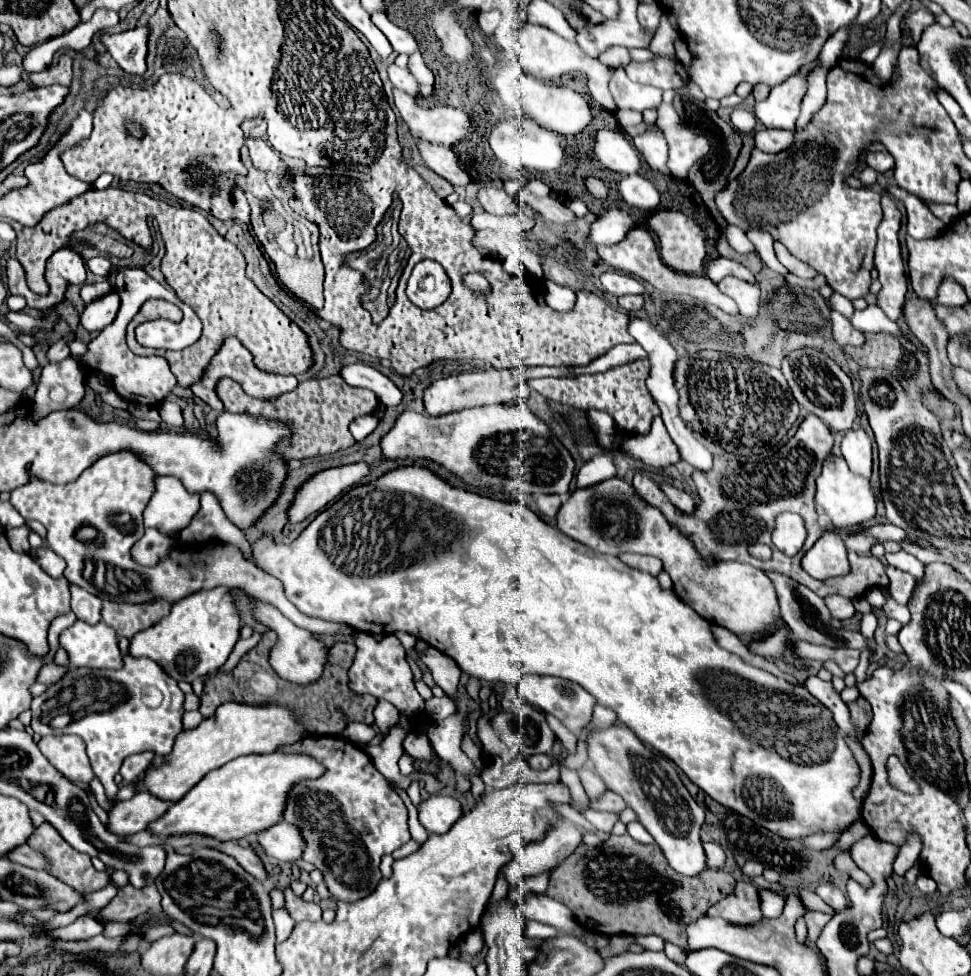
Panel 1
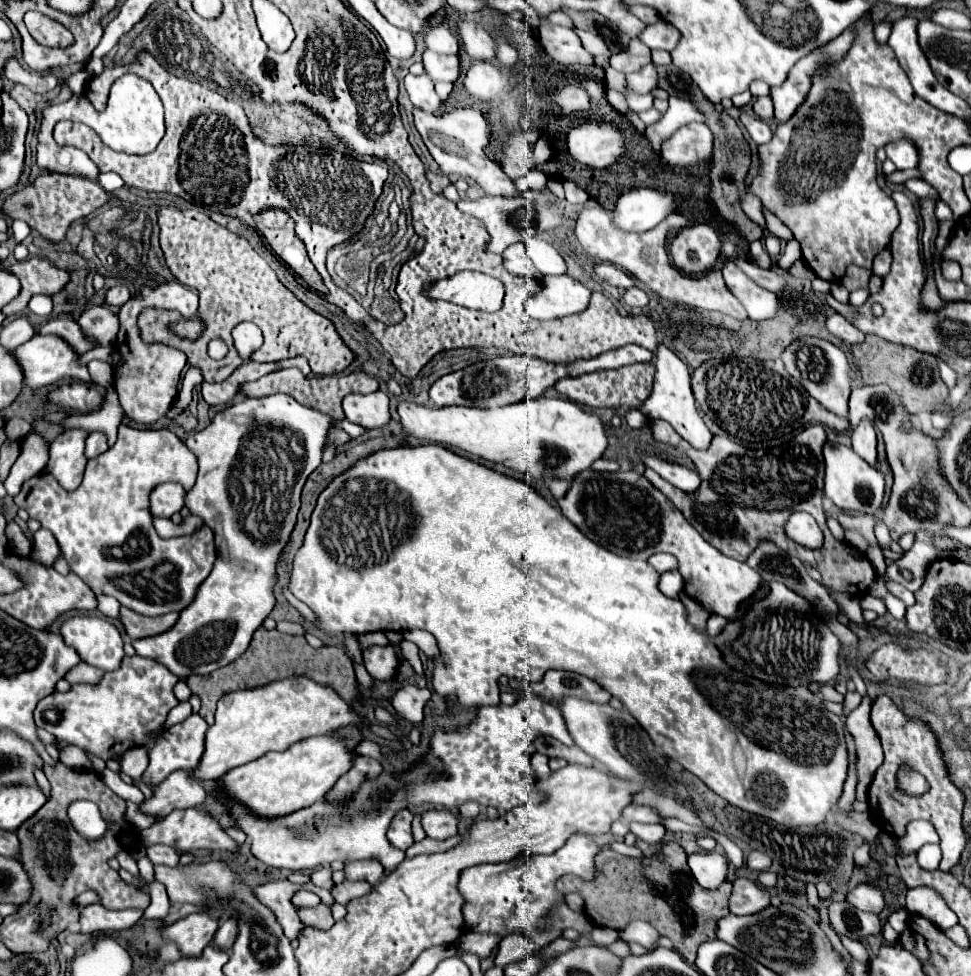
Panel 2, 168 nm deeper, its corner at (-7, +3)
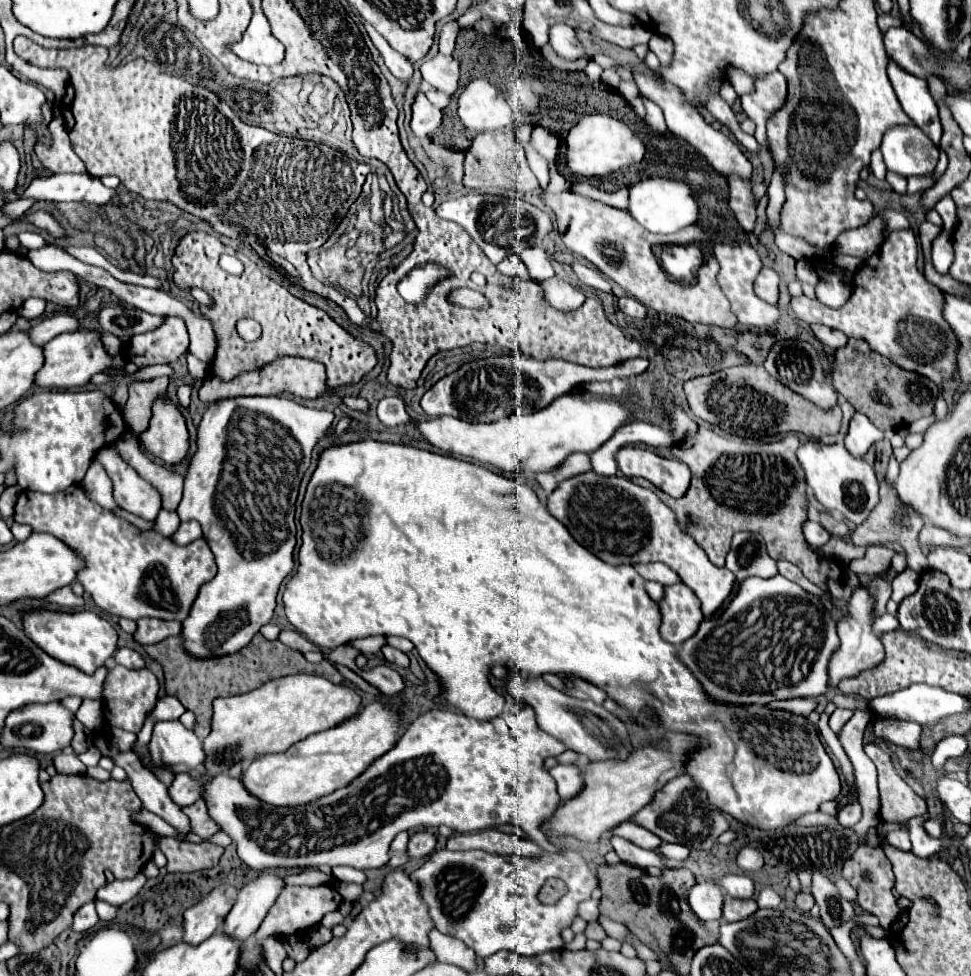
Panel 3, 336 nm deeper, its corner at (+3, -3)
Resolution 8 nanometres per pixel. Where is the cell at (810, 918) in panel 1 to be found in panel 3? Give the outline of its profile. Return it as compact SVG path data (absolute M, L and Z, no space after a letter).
M840 878L835 882L835 886L839 891L839 895L842 898L845 898L849 901L856 900L856 891L855 889L844 879Z

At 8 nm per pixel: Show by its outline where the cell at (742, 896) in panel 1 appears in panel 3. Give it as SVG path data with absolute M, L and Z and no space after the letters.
M730 895L724 897L724 919L726 921L742 921L750 917L758 909L754 899L732 899Z

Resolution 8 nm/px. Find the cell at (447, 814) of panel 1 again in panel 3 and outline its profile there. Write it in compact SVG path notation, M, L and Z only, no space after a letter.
M418 831L408 841L408 855L420 859L430 855L434 847L436 847L436 835L432 835L430 831Z

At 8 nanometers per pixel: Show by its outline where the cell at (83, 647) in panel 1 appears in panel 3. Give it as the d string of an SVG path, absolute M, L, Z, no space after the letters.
M32 611L24 617L24 631L48 655L52 655L54 659L62 663L74 665L88 675L92 675L98 667L102 667L114 655L116 641L118 641L114 627L92 611L76 611L76 613Z

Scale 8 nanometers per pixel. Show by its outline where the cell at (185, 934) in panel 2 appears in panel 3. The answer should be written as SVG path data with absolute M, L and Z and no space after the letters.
M226 885L214 889L200 903L184 911L184 943L202 943L222 927L226 913L232 909L232 901L224 895Z

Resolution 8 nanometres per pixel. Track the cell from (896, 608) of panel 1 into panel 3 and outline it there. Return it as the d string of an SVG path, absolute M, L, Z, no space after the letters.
M906 567L900 575L896 575L896 577L892 579L892 589L894 589L892 601L900 603L904 597L912 595L912 593L918 589L918 577L920 577L920 575L918 575L916 571L912 571L910 567Z

